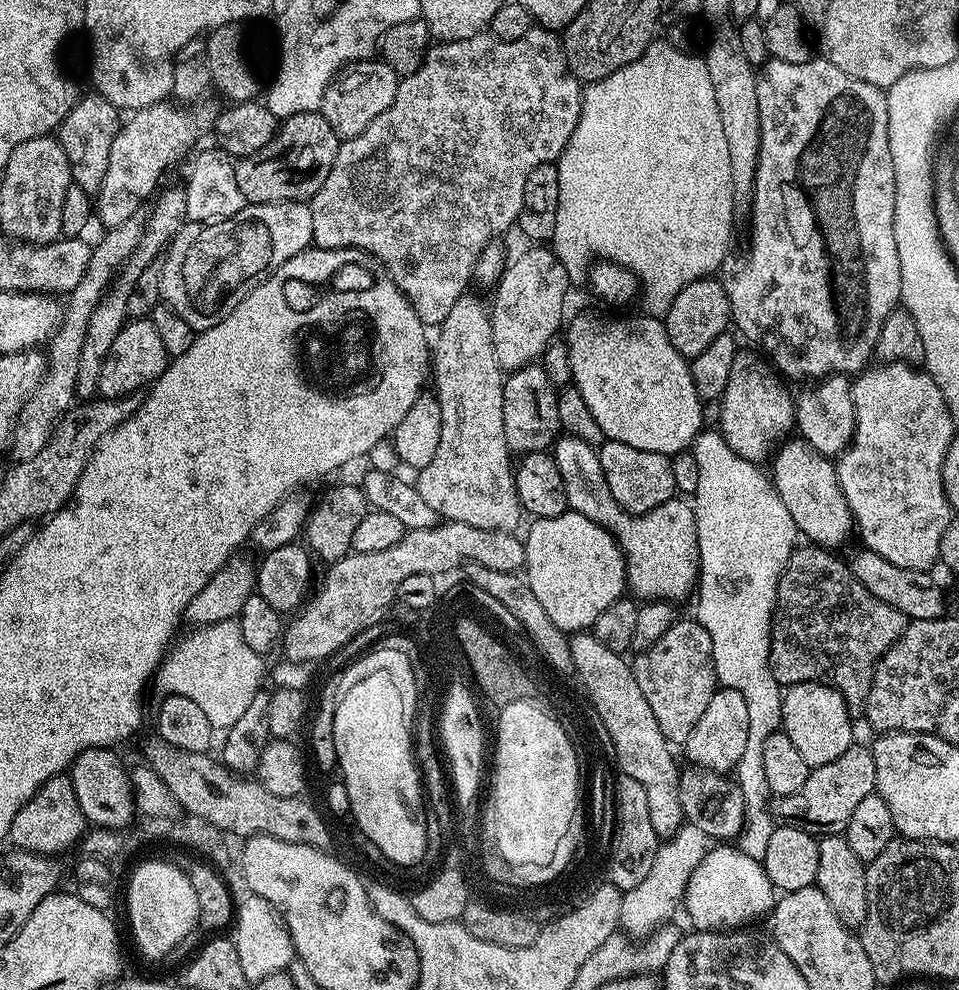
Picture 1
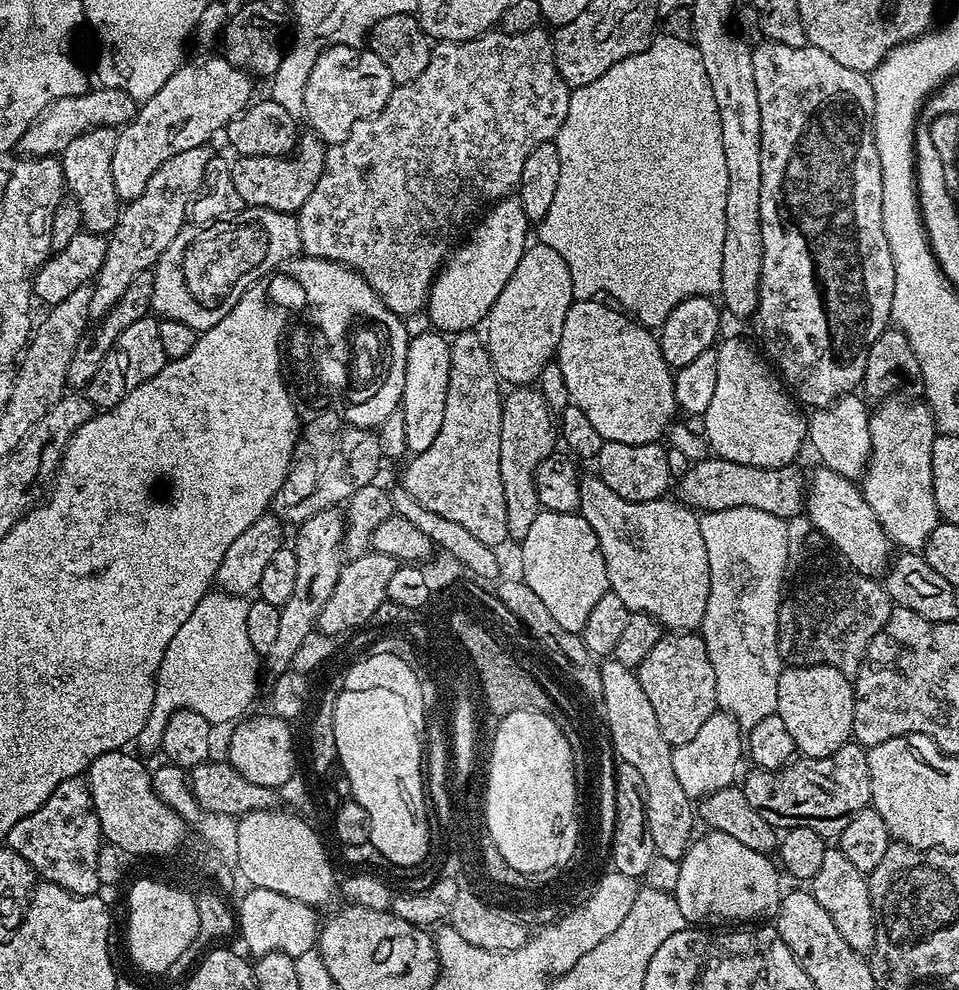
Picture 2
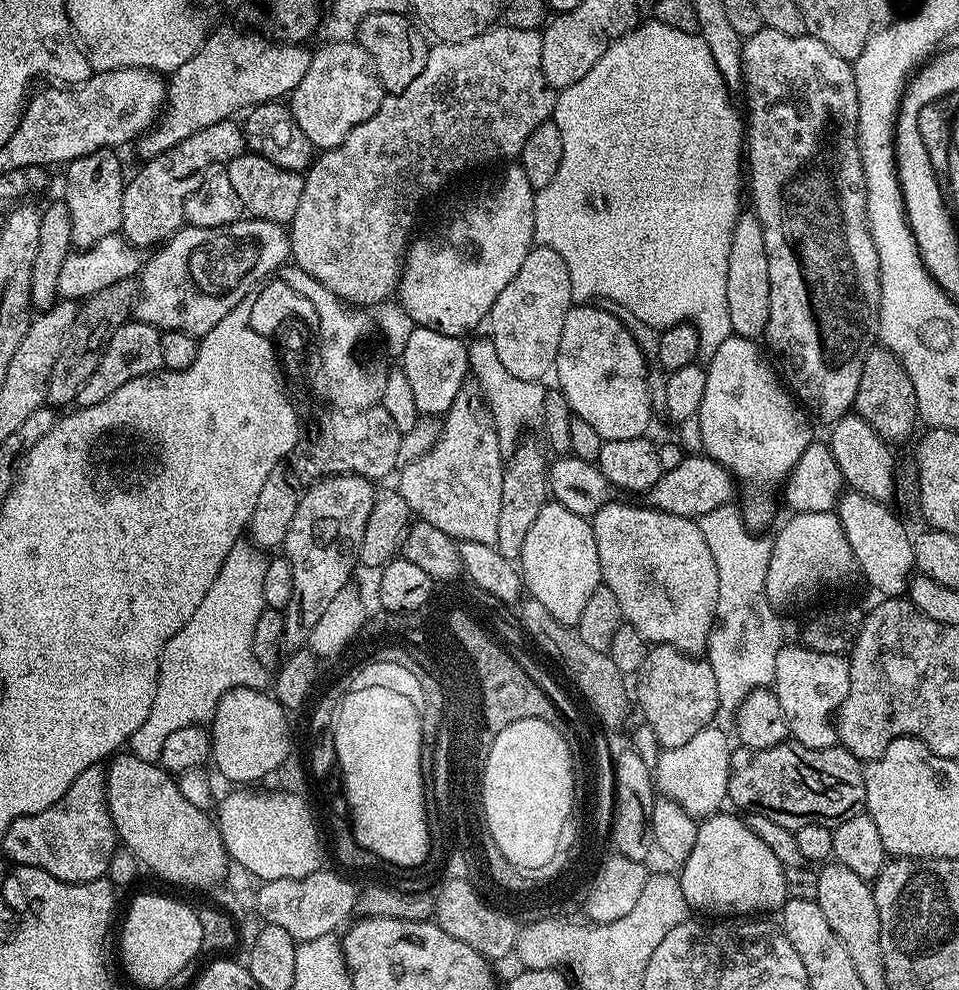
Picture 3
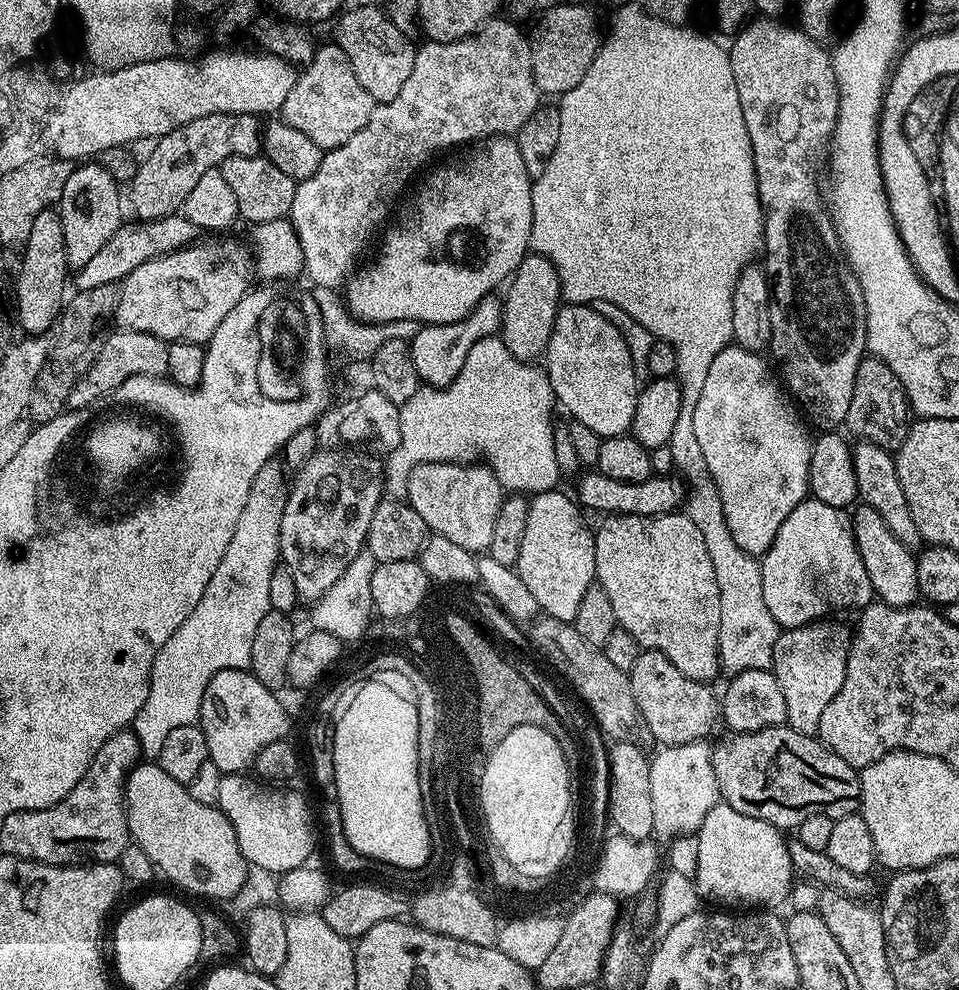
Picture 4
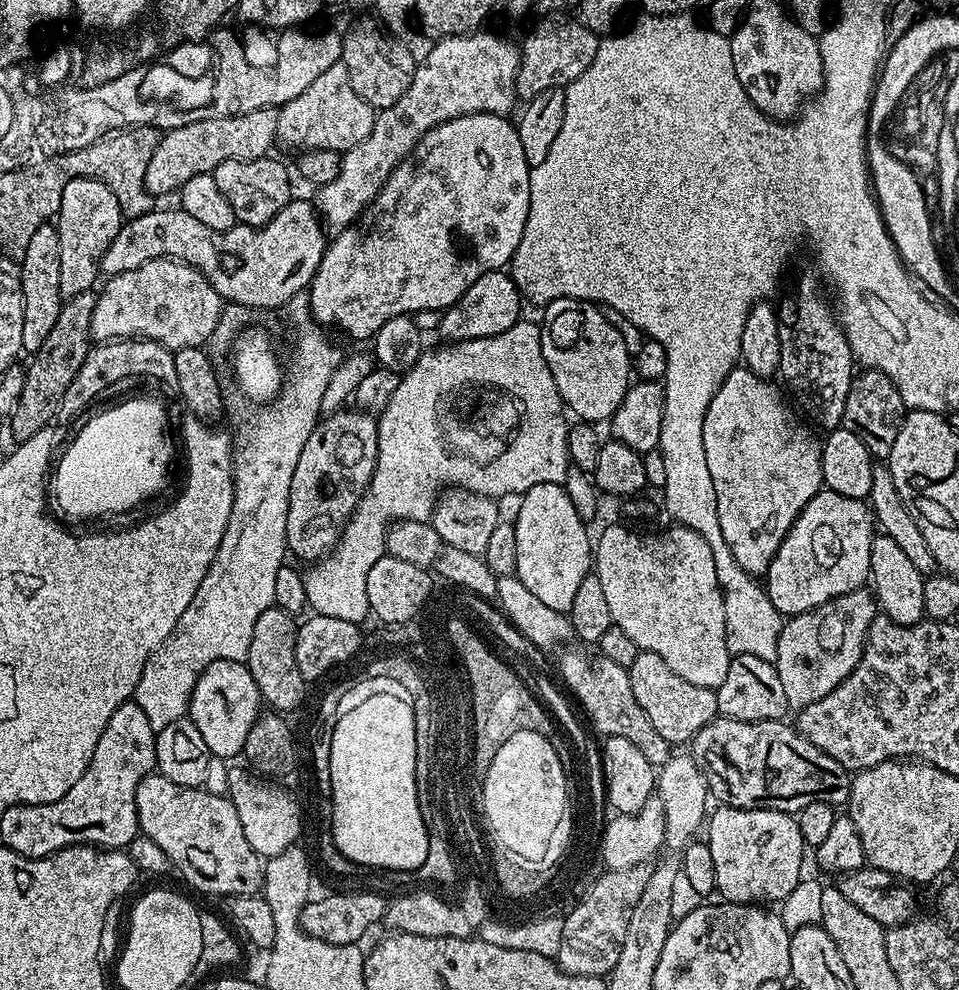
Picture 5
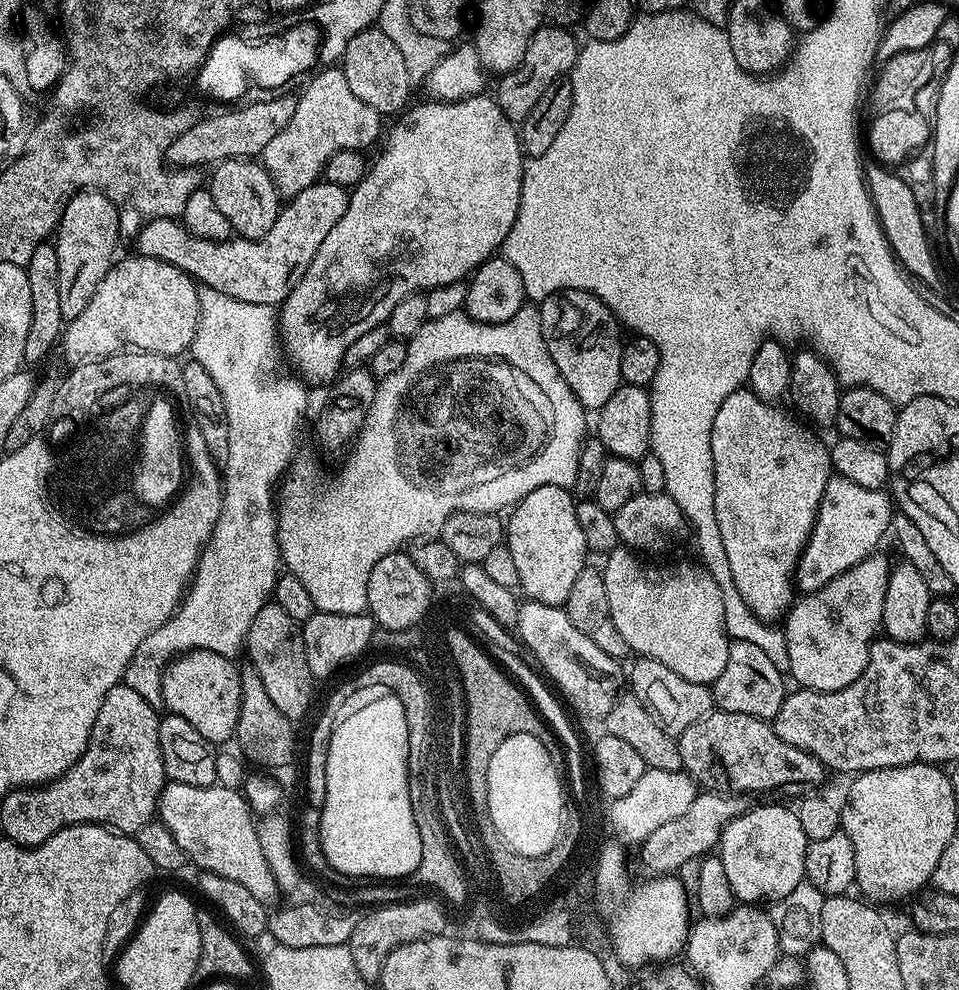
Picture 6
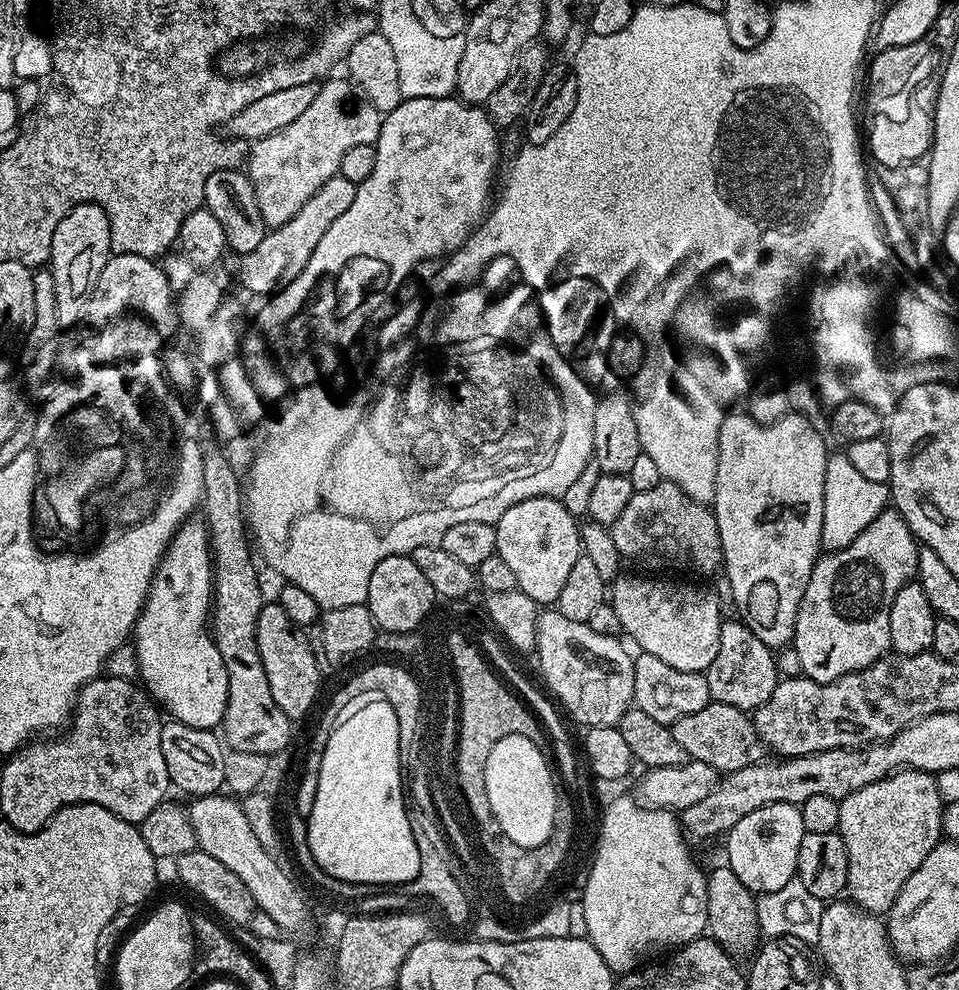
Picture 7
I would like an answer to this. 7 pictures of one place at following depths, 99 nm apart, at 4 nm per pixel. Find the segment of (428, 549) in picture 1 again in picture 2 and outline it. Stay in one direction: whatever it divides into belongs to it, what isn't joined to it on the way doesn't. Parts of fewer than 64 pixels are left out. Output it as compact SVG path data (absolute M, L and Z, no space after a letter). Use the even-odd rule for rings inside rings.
M367 551L357 560L348 560L341 567L338 582L334 582L334 592L326 598L318 625L325 636L339 637L339 632L348 632L351 628L360 628L380 607L386 604L387 583L398 567L398 561L386 554Z

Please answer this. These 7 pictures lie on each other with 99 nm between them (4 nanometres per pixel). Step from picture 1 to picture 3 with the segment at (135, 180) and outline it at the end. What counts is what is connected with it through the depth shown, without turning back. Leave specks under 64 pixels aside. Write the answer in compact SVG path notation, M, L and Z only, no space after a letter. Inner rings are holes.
M205 35L203 44L196 51L196 60L208 60L212 68L196 68L197 66L185 66L177 72L171 73L166 84L166 99L164 107L156 121L143 136L135 141L134 149L140 155L141 161L152 160L158 154L178 146L190 134L198 134L198 130L206 130L206 126L214 126L214 122L233 119L237 114L251 109L258 104L279 101L287 97L306 78L306 70L310 70L312 52L303 43L282 44L278 48L269 47L267 44L250 42L249 39L234 39L232 37L212 38Z

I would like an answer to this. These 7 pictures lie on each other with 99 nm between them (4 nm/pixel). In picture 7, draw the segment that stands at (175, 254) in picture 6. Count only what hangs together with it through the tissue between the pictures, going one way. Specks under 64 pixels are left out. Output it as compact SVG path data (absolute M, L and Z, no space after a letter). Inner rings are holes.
M336 175L330 178L330 182L325 182L315 194L282 226L265 231L262 242L258 242L258 250L250 250L250 254L239 257L236 272L240 275L240 284L248 292L264 292L271 294L280 291L284 285L289 284L298 274L302 274L302 266L310 262L310 254L318 247L318 242L322 242L322 234L330 230L330 225L350 210L350 202L354 202L356 193L354 182L350 178Z

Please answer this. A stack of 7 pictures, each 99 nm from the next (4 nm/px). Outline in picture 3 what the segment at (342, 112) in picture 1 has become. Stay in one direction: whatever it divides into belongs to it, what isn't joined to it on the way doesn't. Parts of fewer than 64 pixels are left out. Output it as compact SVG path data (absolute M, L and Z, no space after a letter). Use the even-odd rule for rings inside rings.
M355 39L334 40L321 45L320 49L312 52L310 70L306 70L306 78L302 78L302 82L298 82L298 86L290 94L290 107L298 126L302 126L302 134L310 138L313 149L327 150L339 146L346 138L346 134L354 130L354 126L374 118L386 93L380 79L372 70L366 50Z

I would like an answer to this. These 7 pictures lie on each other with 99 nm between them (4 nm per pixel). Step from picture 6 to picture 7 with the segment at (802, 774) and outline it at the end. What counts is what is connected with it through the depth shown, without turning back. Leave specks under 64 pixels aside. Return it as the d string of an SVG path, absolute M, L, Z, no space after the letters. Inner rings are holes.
M713 702L702 706L702 710L697 710L695 714L678 718L678 722L670 727L674 739L681 744L682 750L686 750L690 760L706 762L706 766L714 766L717 773L737 772L765 759L766 749L752 725L751 715L734 706Z

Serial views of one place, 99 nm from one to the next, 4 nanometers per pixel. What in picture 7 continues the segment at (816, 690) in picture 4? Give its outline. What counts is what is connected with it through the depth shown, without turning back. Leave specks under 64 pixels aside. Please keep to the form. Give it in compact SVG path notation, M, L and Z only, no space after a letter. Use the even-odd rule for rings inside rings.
M885 510L850 546L821 555L810 574L806 594L802 594L796 619L794 650L802 661L803 675L829 684L889 655L890 606L894 606L898 590L913 583L920 550L899 512Z

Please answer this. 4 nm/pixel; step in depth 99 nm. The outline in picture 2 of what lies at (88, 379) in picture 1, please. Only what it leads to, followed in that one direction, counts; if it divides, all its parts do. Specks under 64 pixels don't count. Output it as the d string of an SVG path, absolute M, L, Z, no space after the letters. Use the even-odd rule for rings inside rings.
M203 144L194 146L194 150L182 150L182 154L174 154L174 158L166 158L166 162L162 162L162 166L158 166L158 170L154 170L150 182L146 182L146 190L142 190L142 194L138 194L136 200L127 201L123 205L120 220L112 227L110 233L106 258L100 267L100 273L96 275L92 284L90 317L93 321L99 322L108 315L108 311L118 302L118 298L122 298L122 294L126 294L130 282L134 282L134 278L138 278L138 274L149 271L155 265L156 259L166 250L166 246L170 246L170 242L174 242L176 235L184 228L188 206L200 188L200 180L204 177L206 166L214 155L213 149L210 149L208 144Z

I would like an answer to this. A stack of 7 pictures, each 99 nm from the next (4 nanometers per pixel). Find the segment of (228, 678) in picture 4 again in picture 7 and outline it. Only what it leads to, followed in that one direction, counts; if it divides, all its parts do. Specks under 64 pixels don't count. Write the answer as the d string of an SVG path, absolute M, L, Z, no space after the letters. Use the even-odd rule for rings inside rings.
M189 518L181 524L174 538L168 543L168 549L164 551L164 557L156 568L148 596L144 599L144 608L136 619L134 629L138 680L149 697L165 713L168 711L172 715L169 717L175 723L209 730L219 729L223 725L228 701L226 662L222 662L222 654L218 654L218 646L209 628L213 586L214 567L207 523L200 518Z

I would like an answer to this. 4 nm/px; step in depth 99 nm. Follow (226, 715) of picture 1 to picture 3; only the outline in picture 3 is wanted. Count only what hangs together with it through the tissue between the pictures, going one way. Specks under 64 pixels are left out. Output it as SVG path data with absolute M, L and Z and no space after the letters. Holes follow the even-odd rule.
M248 542L236 543L230 550L230 554L226 554L226 562L222 562L222 570L218 570L214 582L210 582L210 590L206 590L206 598L202 598L198 610L190 614L190 622L186 622L186 626L182 626L178 634L170 637L162 650L154 706L150 706L150 715L146 717L146 722L142 722L142 726L134 730L134 734L128 740L126 748L131 755L142 758L142 762L155 764L162 754L162 746L166 743L166 738L170 738L174 730L182 730L191 724L211 725L214 710L222 694L235 688L264 690L269 687L269 669L263 668L258 658L254 658L252 649L254 626L258 626L258 618L266 607L262 598L262 577L266 574L268 561L269 557L260 548Z

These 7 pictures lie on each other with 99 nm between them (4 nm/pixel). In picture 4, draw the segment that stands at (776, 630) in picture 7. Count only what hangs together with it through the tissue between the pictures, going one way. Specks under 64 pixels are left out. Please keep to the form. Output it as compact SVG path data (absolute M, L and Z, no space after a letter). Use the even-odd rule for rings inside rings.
M739 346L722 349L718 358L714 358L710 364L706 386L702 386L698 406L694 406L692 415L694 434L698 438L702 458L706 458L708 475L715 482L722 498L726 526L730 526L734 542L757 558L770 550L774 538L778 538L782 522L790 518L790 510L794 510L794 506L801 504L809 495L810 458L814 443L813 437L808 437L809 425L802 419L801 409L778 379L773 365L767 359L764 361L764 358L761 353Z

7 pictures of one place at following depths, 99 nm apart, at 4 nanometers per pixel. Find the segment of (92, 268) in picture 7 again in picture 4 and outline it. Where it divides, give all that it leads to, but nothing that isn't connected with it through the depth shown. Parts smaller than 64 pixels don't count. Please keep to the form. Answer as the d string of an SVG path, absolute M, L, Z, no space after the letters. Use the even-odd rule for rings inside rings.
M84 162L73 167L66 186L62 186L62 198L58 211L62 218L62 234L66 234L66 258L69 269L86 266L122 223L120 217L120 188L118 181L108 173L107 167L100 162Z

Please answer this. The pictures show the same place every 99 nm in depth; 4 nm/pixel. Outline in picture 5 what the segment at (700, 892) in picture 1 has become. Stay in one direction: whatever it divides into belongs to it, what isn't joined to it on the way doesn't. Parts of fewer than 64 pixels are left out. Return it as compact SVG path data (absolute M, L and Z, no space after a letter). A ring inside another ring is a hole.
M727 806L717 807L717 812L711 813L706 824L708 836L706 842L710 846L710 855L714 858L714 878L716 879L716 892L725 901L734 904L763 905L764 900L779 902L785 900L798 886L802 879L800 872L804 868L804 852L806 845L802 838L802 830L798 830L798 822L795 815L787 812L775 812L769 808L730 808Z

